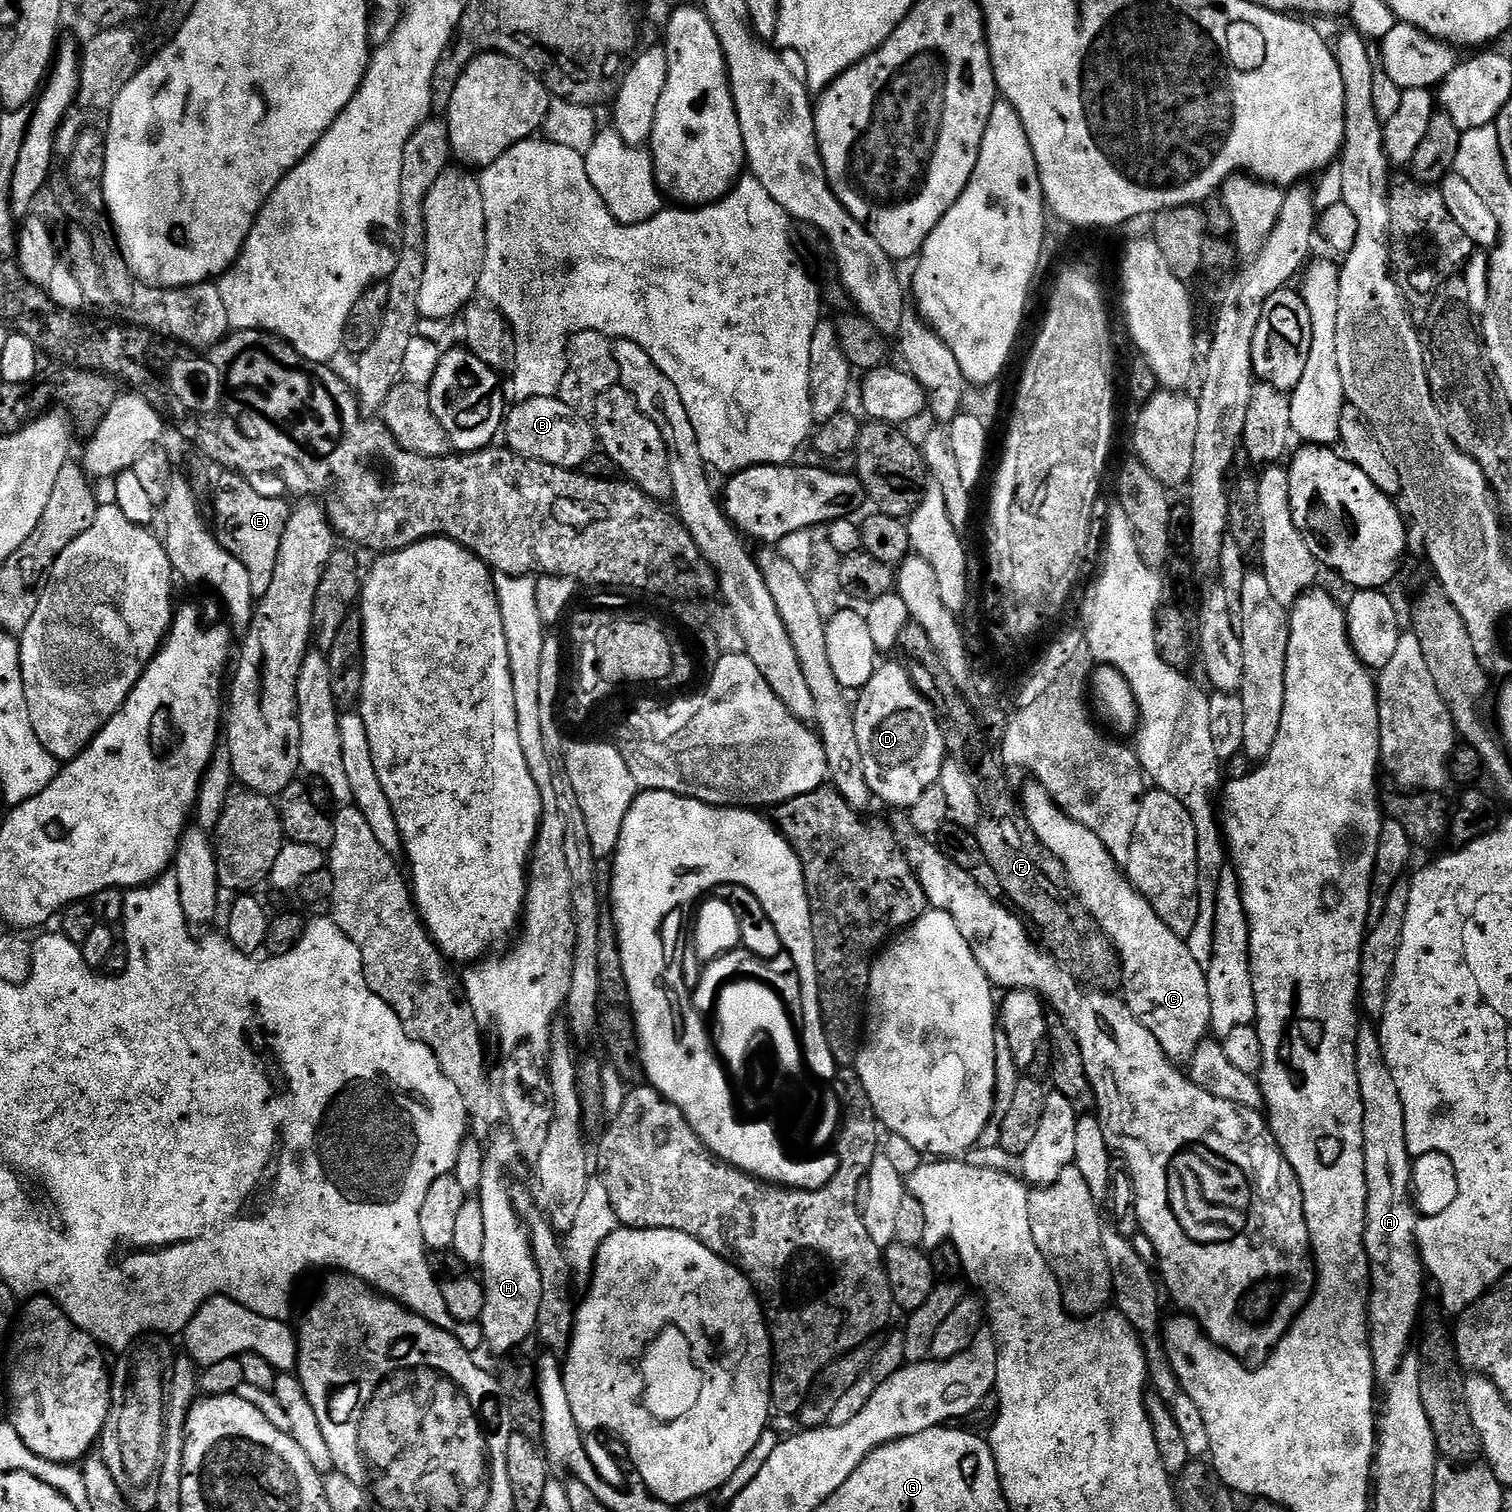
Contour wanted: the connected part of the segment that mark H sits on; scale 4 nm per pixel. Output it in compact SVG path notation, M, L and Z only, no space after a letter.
M497 1135L491 1141L492 1146L487 1147L484 1177L478 1193L486 1229L486 1243L482 1246L482 1262L479 1265L484 1271L484 1309L478 1323L487 1351L508 1354L511 1348L518 1347L536 1331L538 1306L542 1302L542 1278L532 1253L528 1229L512 1205L513 1189L508 1188L508 1167L518 1160L516 1143L511 1135L503 1135Z

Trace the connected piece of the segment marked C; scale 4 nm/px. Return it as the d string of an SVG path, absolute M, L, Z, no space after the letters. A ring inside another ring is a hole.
M1028 782L1025 786L1022 811L1028 819L1028 827L1034 830L1041 844L1060 859L1071 891L1083 902L1084 909L1115 948L1120 958L1124 1003L1134 1018L1158 1038L1158 1046L1162 1046L1173 1064L1187 1065L1194 1050L1209 1039L1212 1027L1208 973L1194 962L1187 939L1176 936L1162 918L1154 914L1150 902L1146 902L1121 871L1102 840L1086 826L1071 820L1041 784Z

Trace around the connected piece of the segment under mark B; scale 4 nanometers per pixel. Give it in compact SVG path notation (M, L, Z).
M547 396L525 400L515 405L517 408L507 413L507 447L525 460L540 460L543 464L553 464L559 468L579 469L592 456L594 432L591 427L579 424L572 412L560 401L560 398Z

